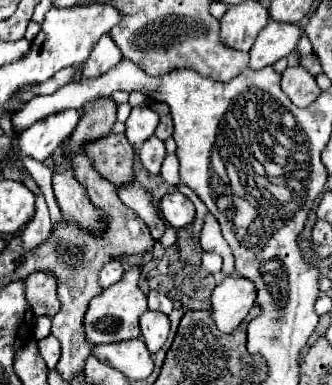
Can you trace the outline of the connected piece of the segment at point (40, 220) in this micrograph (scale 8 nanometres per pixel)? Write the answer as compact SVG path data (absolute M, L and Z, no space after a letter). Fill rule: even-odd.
M42 190L36 192L36 214L34 218L24 226L22 230L22 240L24 240L24 246L28 250L34 250L36 246L40 246L48 234L50 234L50 214L48 214L48 206L46 206L46 200L44 200L44 194Z

